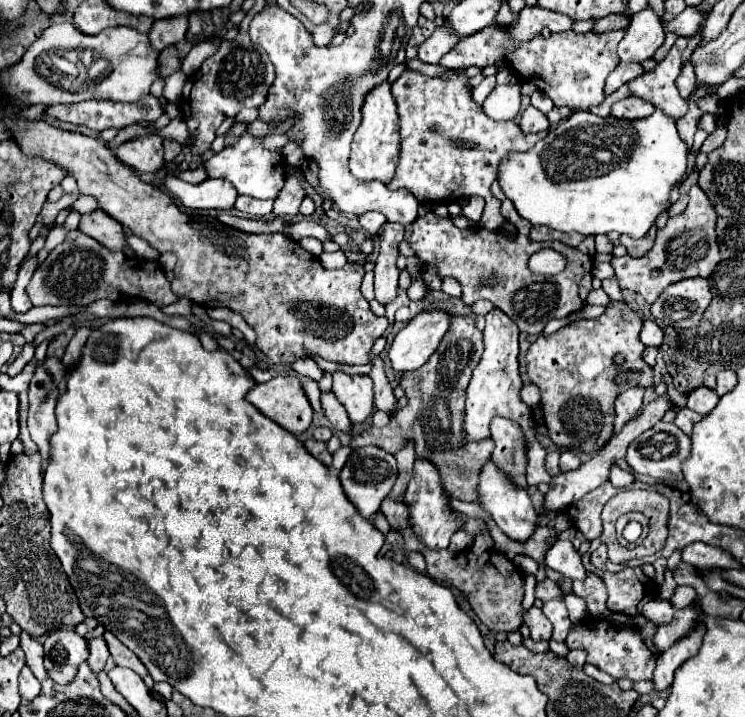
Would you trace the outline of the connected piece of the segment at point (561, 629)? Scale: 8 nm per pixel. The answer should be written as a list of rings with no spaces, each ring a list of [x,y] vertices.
[[[558,599],[558,601],[548,601],[544,603],[542,607],[544,615],[552,621],[554,625],[554,631],[552,631],[552,639],[554,641],[564,641],[566,635],[568,635],[568,629],[570,629],[570,619],[568,619],[568,609],[564,607],[564,601]]]

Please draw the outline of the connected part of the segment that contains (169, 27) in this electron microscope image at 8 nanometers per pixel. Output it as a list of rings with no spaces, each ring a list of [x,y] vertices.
[[[188,15],[158,19],[150,31],[152,47],[162,51],[166,45],[180,43],[186,37],[186,31],[188,31]]]

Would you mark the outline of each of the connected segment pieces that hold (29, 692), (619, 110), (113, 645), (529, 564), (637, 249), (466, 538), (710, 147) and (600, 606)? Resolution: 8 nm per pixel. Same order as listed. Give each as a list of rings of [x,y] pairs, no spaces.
[[[24,667],[20,671],[20,697],[24,701],[30,701],[34,699],[36,695],[40,695],[40,683],[38,679],[32,675],[32,671],[28,667]]]
[[[634,95],[620,99],[618,103],[612,105],[612,111],[610,111],[610,115],[618,117],[618,119],[642,119],[652,113],[654,113],[654,105],[640,97],[634,97]]]
[[[110,631],[104,633],[104,639],[106,639],[106,643],[108,643],[110,655],[112,655],[112,659],[114,659],[116,665],[120,665],[120,667],[130,667],[132,671],[136,671],[136,673],[142,675],[142,677],[148,675],[148,669],[142,665],[142,661],[140,661],[126,645],[122,645]]]
[[[518,555],[516,557],[516,565],[518,565],[518,569],[522,573],[532,573],[534,575],[538,571],[538,563],[532,557],[528,557],[528,555]]]
[[[652,227],[642,239],[632,239],[628,235],[622,235],[620,237],[620,245],[626,247],[628,255],[632,257],[642,257],[642,253],[648,253],[648,249],[652,249],[654,241],[656,241],[656,231],[657,227]]]
[[[458,531],[458,533],[454,533],[452,535],[452,541],[450,541],[450,551],[454,551],[454,553],[460,553],[460,551],[466,551],[466,549],[470,549],[472,547],[472,537],[468,535],[468,533],[464,533],[464,531]]]
[[[716,129],[714,133],[710,133],[702,145],[702,151],[704,153],[712,153],[714,149],[718,149],[726,139],[726,129]]]
[[[588,573],[588,577],[584,581],[574,581],[574,595],[582,597],[586,601],[586,607],[594,617],[610,615],[610,611],[606,607],[608,593],[606,593],[606,587],[598,575]]]

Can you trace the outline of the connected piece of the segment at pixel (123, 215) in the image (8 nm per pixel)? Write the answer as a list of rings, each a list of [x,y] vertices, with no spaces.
[[[12,115],[6,117],[4,123],[12,131],[16,143],[24,149],[24,153],[42,155],[44,159],[60,165],[72,177],[76,177],[80,193],[96,197],[100,209],[104,209],[118,223],[122,223],[132,235],[148,241],[158,253],[174,253],[178,261],[174,267],[176,277],[172,281],[172,291],[178,297],[188,297],[202,307],[228,307],[240,313],[246,323],[256,331],[258,349],[272,363],[292,365],[294,361],[310,355],[318,355],[322,359],[346,365],[368,363],[368,353],[374,341],[386,333],[388,319],[376,317],[360,291],[364,269],[354,271],[350,265],[346,265],[342,269],[328,271],[320,265],[318,257],[306,253],[294,239],[282,233],[254,235],[222,225],[216,217],[210,215],[182,213],[168,193],[162,193],[158,187],[140,181],[136,171],[120,163],[108,147],[104,147],[92,137],[56,129],[46,121],[16,121]]]

